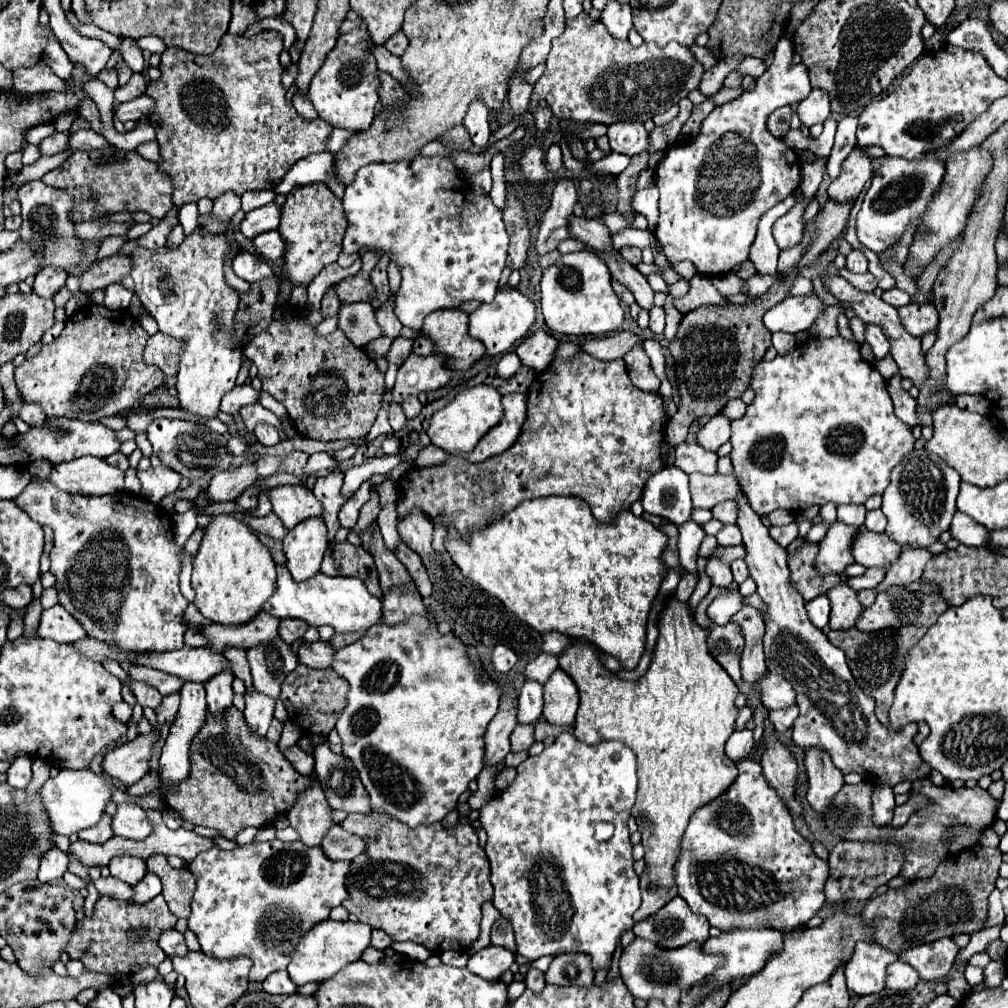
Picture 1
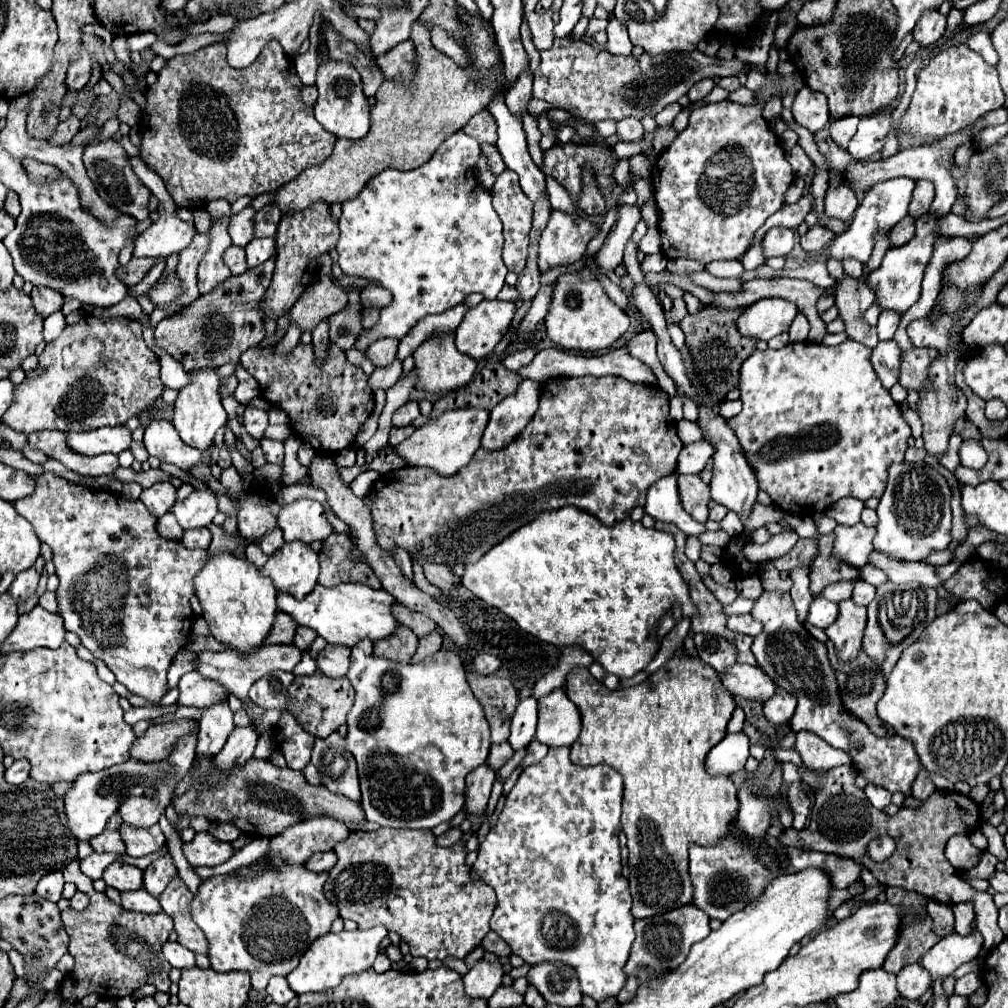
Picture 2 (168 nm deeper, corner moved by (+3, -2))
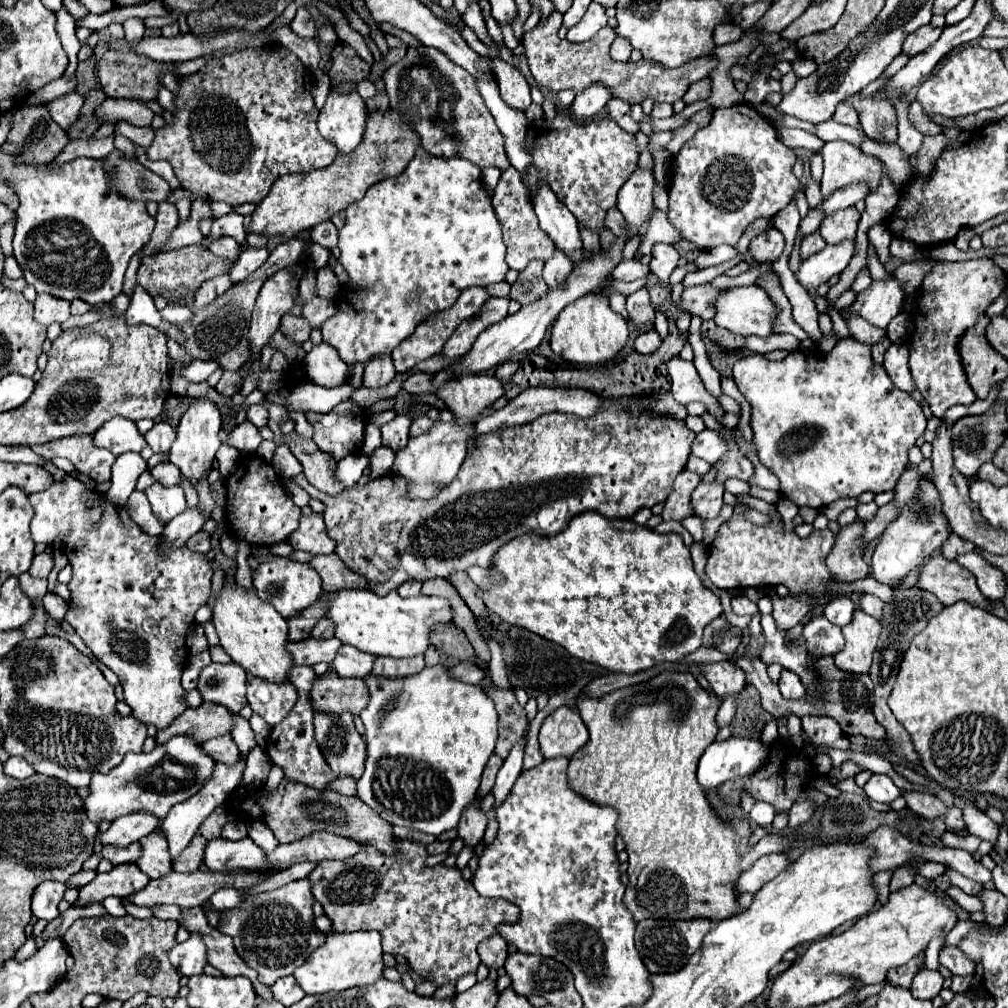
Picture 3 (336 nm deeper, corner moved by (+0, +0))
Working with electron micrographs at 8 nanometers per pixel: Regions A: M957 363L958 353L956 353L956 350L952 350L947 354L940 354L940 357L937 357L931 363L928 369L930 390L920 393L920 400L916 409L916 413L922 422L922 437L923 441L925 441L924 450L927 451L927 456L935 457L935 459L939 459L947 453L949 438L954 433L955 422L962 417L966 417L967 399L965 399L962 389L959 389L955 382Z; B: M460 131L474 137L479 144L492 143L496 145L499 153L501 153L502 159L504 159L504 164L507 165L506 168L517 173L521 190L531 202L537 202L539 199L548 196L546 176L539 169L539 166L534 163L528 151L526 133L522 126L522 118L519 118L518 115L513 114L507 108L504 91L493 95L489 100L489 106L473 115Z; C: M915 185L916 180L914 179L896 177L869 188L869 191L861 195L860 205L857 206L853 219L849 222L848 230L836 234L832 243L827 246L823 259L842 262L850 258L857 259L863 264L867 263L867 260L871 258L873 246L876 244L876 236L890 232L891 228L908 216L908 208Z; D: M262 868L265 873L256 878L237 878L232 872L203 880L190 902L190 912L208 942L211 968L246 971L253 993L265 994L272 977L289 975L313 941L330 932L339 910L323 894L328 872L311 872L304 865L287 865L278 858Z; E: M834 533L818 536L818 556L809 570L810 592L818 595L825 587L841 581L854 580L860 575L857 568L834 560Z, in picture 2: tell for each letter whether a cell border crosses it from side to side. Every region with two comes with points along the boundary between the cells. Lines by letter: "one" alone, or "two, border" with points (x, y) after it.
A: one
B: two, border (487, 108), (496, 124), (496, 144)
C: one
D: one
E: one

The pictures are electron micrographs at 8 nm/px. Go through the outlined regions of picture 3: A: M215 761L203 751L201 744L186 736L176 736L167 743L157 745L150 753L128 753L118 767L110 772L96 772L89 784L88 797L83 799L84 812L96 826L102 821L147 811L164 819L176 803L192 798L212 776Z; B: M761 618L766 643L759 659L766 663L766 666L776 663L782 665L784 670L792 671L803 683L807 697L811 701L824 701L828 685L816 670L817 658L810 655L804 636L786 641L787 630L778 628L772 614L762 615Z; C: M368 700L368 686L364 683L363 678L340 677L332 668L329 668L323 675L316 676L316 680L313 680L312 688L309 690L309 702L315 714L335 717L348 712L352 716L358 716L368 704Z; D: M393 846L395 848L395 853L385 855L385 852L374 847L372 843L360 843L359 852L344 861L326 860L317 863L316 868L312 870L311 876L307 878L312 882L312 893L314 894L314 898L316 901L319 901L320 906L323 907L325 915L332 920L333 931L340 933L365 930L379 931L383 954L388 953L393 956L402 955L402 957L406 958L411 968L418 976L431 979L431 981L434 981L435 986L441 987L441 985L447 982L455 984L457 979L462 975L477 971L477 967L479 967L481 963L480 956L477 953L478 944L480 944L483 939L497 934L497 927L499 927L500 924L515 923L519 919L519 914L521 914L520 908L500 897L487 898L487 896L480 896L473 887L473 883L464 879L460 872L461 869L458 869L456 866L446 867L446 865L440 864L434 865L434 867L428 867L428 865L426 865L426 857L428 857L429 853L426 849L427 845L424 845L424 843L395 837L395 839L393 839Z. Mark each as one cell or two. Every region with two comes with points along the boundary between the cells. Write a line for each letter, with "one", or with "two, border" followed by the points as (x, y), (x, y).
A: one
B: one
C: one
D: one

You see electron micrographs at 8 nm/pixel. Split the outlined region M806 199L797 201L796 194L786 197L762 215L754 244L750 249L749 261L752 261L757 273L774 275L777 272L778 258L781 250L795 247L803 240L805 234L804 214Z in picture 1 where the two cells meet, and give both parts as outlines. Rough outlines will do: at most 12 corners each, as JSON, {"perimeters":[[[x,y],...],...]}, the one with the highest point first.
{"perimeters":[[[786,197],[762,215],[750,249],[757,273],[777,272],[773,225],[797,203]],[[806,199],[797,201],[774,223],[781,250],[803,240]]]}

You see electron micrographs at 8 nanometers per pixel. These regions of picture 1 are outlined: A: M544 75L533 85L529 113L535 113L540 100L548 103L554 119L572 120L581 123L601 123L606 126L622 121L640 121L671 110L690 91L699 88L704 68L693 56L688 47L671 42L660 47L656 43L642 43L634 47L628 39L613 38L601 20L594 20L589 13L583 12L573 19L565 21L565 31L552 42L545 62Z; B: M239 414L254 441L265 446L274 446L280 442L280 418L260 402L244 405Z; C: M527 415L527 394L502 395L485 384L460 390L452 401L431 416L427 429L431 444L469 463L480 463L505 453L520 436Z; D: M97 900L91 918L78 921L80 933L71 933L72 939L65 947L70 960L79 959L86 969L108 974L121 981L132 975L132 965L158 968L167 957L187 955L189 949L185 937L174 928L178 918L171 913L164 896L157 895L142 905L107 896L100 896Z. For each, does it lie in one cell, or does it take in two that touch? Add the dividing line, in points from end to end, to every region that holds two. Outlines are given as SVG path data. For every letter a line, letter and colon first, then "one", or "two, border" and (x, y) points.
A: one
B: two, border (278, 428), (268, 422), (261, 421), (254, 427), (251, 436)
C: two, border (503, 396), (501, 398), (503, 406), (501, 420), (469, 452), (456, 454)
D: two, border (173, 928), (165, 929), (159, 935), (157, 941), (158, 946), (167, 956)

